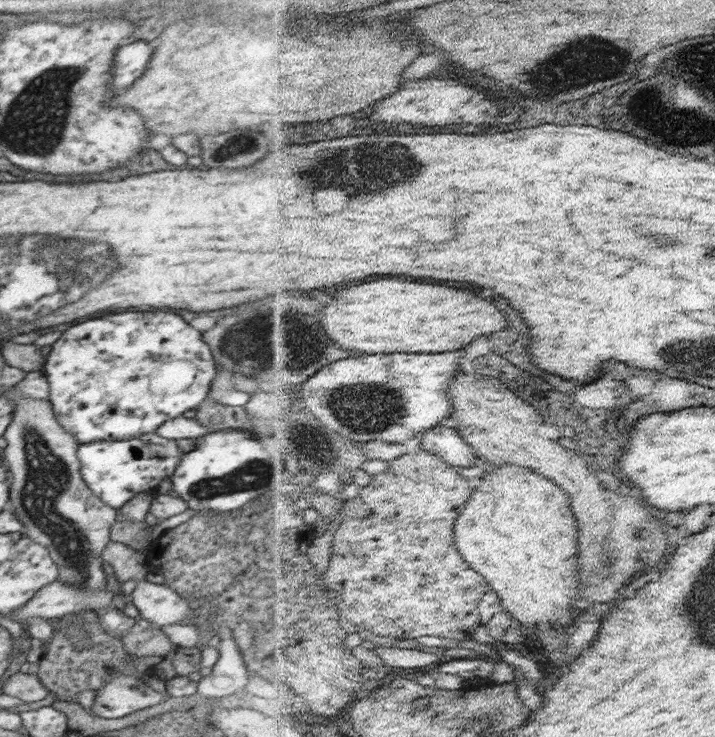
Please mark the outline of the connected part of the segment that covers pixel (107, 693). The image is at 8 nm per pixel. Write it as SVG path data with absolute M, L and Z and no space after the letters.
M113 674L113 678L96 691L93 714L100 718L122 718L164 702L165 694L141 683L138 676Z

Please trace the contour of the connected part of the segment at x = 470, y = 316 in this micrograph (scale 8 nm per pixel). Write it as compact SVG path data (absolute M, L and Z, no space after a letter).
M384 278L366 282L360 286L350 286L340 290L334 304L326 308L324 326L328 328L330 336L342 344L346 350L362 350L362 352L450 352L450 350L462 350L476 342L476 338L492 336L496 332L502 332L510 326L508 316L498 310L494 300L486 300L476 292L460 290L452 286L436 286L436 284L422 284L422 282L406 282L398 278Z

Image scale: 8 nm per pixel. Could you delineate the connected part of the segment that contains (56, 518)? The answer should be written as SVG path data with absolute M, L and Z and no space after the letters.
M14 387L2 396L15 404L12 422L3 436L8 444L3 458L11 473L9 508L25 526L27 535L48 549L58 567L57 580L85 586L85 590L103 590L106 580L101 554L111 541L110 528L117 521L118 510L92 494L82 478L77 455L80 444L54 418L52 403L22 396L14 392Z

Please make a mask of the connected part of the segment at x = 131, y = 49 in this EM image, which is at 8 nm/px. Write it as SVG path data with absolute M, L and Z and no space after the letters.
M134 42L128 46L122 46L116 52L116 62L112 64L112 90L130 86L146 68L150 62L152 48L148 42Z

